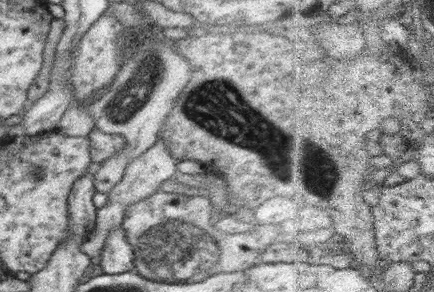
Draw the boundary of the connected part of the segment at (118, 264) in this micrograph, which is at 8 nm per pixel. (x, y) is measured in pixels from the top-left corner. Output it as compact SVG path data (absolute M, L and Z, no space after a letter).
M122 226L111 229L100 255L100 266L103 272L107 274L134 272L134 251L134 248L128 244L125 238Z

